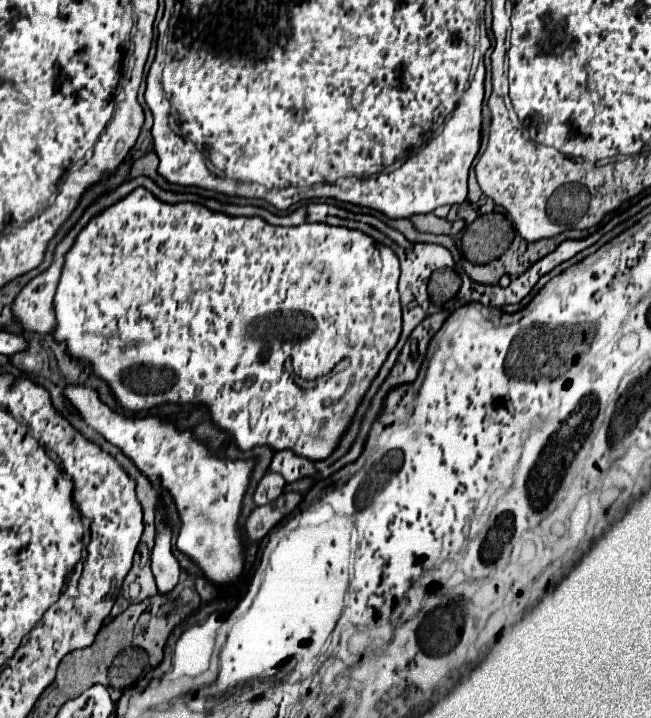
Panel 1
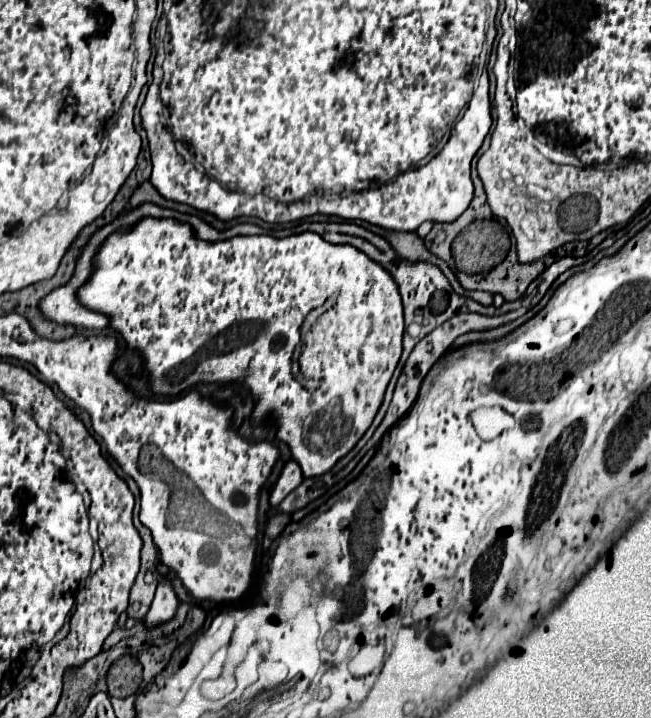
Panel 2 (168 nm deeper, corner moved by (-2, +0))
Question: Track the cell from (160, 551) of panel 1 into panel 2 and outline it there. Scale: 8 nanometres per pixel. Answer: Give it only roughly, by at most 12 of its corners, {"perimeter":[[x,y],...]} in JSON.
{"perimeter":[[159,578],[151,610],[143,618],[157,626],[175,616],[177,594],[169,578]]}

